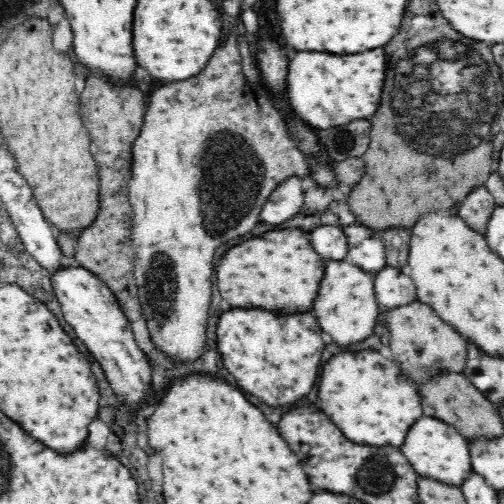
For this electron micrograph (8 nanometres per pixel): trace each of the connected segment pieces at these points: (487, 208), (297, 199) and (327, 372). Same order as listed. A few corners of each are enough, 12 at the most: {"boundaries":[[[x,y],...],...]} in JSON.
{"boundaries":[[[483,185],[460,204],[468,228],[484,234],[494,209]],[[288,178],[264,202],[260,220],[278,226],[294,218],[305,183]],[[378,352],[322,368],[320,410],[360,446],[402,446],[420,396]]]}

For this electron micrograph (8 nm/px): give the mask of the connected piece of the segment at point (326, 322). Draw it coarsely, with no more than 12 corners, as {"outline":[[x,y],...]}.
{"outline":[[326,264],[314,306],[334,344],[368,340],[380,304],[373,276]]}

